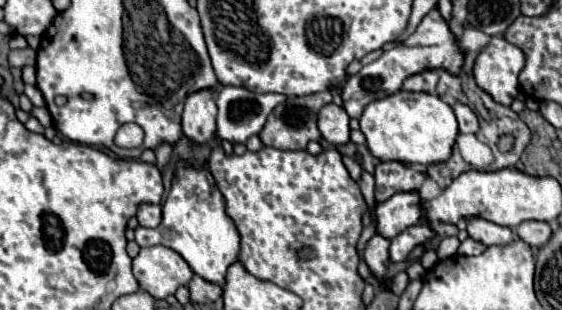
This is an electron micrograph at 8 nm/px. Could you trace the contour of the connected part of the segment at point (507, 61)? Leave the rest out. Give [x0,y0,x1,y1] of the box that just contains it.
[475,35,525,105]

